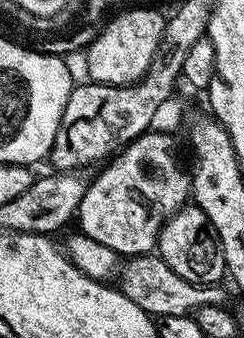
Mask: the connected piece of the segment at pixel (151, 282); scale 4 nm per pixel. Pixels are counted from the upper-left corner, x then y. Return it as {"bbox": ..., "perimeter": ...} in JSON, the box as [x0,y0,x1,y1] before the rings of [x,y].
{"bbox":[117,254,224,318],"perimeter":[[[148,254],[145,256],[130,257],[122,265],[118,273],[117,287],[141,310],[145,310],[147,315],[156,318],[161,315],[183,315],[194,313],[196,309],[206,306],[206,304],[222,305],[224,303],[222,287],[200,286],[181,278],[158,254]]]}

